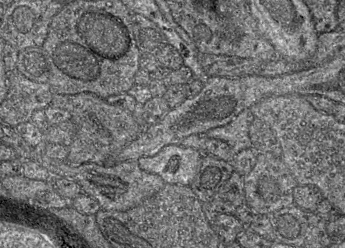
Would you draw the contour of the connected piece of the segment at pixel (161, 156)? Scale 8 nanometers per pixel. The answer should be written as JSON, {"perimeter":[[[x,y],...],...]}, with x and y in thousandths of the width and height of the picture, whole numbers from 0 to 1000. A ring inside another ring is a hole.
{"perimeter":[[[522,581],[475,589],[441,629],[397,641],[403,673],[464,710],[481,742],[551,746],[562,726],[588,613]]]}

